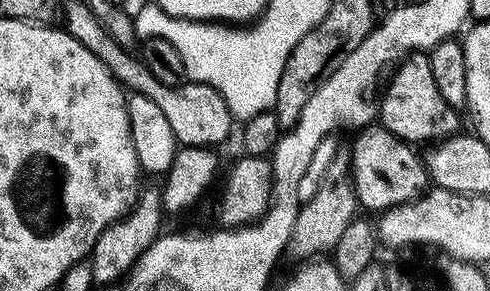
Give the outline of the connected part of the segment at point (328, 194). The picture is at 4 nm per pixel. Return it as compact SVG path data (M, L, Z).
M346 154L335 155L319 183L319 188L308 199L306 196L305 202L299 208L297 225L293 225L289 244L290 254L295 254L296 260L307 261L312 257L323 257L334 252L341 232L349 226L349 221L356 219L359 210L355 182L351 179L351 160Z

